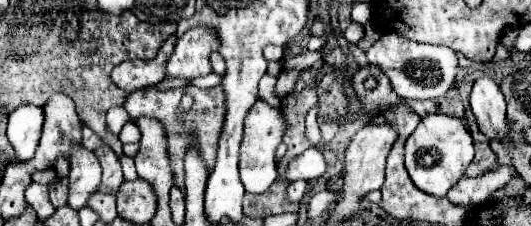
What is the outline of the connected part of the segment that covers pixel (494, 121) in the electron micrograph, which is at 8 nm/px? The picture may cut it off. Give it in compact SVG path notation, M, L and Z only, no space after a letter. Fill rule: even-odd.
M475 80L471 90L471 112L477 118L479 132L487 140L495 140L505 148L515 150L515 142L511 140L511 122L505 112L505 98L495 80Z

